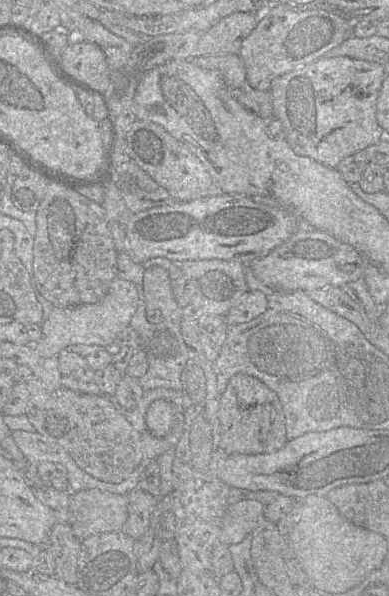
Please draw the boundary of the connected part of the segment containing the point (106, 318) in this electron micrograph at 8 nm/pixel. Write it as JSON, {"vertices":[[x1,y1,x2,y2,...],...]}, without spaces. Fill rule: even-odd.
{"vertices":[[116,277,107,294,97,303,80,304,73,307,53,308,42,324,42,338,33,344,36,352,44,358,57,357,69,345,111,345,118,334,130,325,132,316,139,304,137,287,134,283]]}

